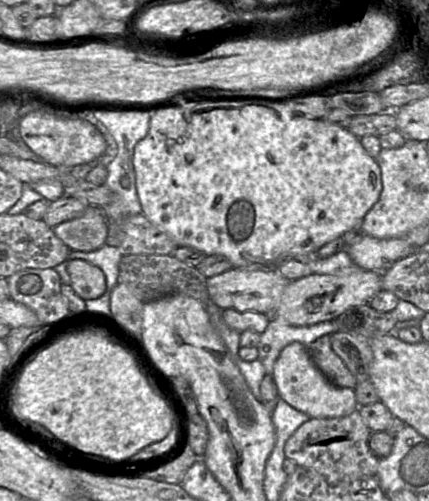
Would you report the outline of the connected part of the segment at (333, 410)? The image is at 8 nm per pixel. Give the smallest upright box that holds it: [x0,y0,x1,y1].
[272,342,359,418]

